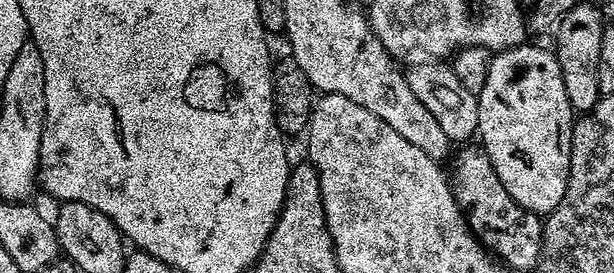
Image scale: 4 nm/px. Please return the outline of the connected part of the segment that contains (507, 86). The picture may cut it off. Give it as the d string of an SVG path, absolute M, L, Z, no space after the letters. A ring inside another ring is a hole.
M528 43L494 52L489 62L487 83L483 83L483 91L477 94L477 106L480 148L489 156L491 167L495 175L499 175L503 187L507 187L507 195L511 195L513 202L527 213L552 213L555 207L559 207L567 187L575 124L575 114L567 99L567 87L563 87L563 75L559 71L556 52L549 50L548 53Z

